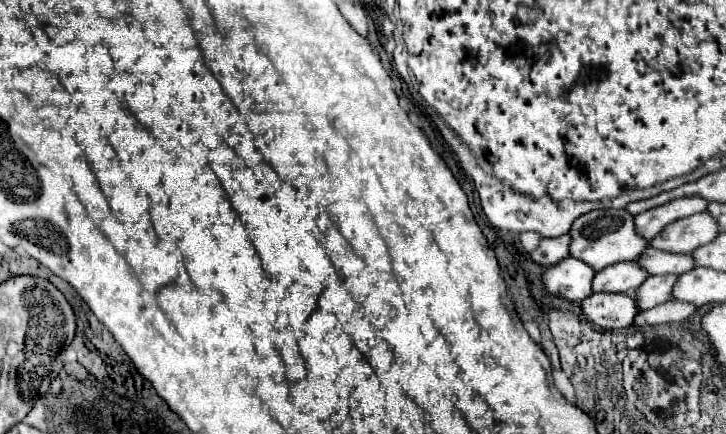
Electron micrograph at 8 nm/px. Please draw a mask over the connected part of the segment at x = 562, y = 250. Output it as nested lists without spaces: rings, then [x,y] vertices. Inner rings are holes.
[[[563,234],[563,236],[557,236],[557,238],[543,238],[539,248],[531,252],[531,258],[549,268],[553,264],[559,264],[561,260],[565,260],[569,256],[569,246],[571,246],[571,236],[569,234]]]

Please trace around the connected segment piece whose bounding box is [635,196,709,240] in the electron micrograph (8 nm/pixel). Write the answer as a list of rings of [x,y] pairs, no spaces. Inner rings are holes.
[[[685,196],[685,198],[677,198],[671,200],[663,206],[657,206],[653,210],[647,210],[643,214],[635,216],[635,228],[637,232],[641,230],[641,234],[651,240],[655,238],[667,224],[679,220],[679,218],[687,218],[691,214],[697,212],[705,212],[707,210],[707,200],[701,196]]]

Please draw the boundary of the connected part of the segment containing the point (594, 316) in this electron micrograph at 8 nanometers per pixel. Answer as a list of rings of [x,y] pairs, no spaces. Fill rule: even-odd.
[[[595,292],[593,296],[581,302],[583,314],[599,328],[619,330],[631,326],[635,316],[639,314],[639,306],[635,296],[629,294],[609,294]]]

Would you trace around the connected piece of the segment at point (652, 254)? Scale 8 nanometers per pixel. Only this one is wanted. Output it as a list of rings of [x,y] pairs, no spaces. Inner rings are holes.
[[[647,248],[639,260],[639,264],[649,274],[685,274],[695,268],[695,260],[691,254],[673,254],[661,252],[657,248]]]

